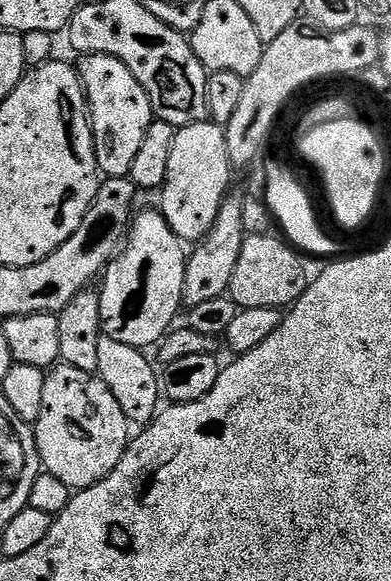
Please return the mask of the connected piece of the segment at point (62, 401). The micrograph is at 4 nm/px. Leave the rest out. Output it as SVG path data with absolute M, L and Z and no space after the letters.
M57 365L45 376L43 385L43 413L39 413L35 424L37 452L41 458L44 474L59 477L63 485L74 492L85 491L91 485L103 481L119 465L123 453L131 442L129 418L119 409L111 389L94 372Z

